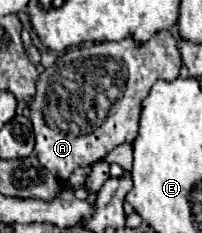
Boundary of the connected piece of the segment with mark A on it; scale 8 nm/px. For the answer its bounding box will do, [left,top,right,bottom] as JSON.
[29,30,181,176]

